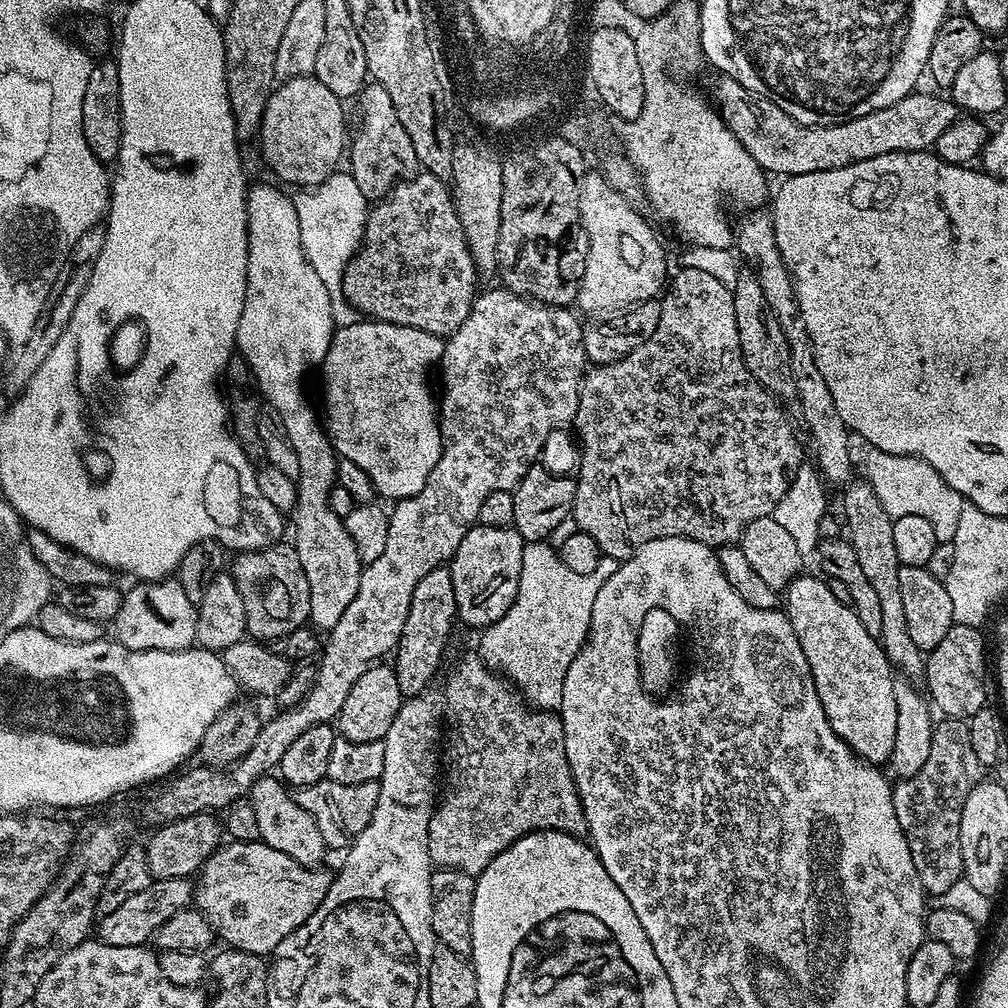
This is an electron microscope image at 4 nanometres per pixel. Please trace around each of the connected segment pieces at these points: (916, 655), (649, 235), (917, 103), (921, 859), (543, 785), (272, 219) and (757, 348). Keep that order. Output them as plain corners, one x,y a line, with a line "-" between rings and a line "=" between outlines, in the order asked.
852,482
843,489
844,512
842,520
846,525
846,539
854,546
854,554
858,554
858,566
866,573
866,579
878,594
878,602
882,602
882,634
879,636
880,646
893,669
905,672
905,677
918,678
925,675
925,653
914,646
910,639
910,629
906,626
906,609
902,607
902,590
898,587
898,570
902,565
898,562
898,554
894,550
894,526
892,516
886,514
882,502
878,502
878,494
874,494
872,485
867,482
=
585,171
583,179
588,257
582,265
584,277
578,280
579,311
588,312
584,314
607,314
617,308
641,304
643,300
657,299
665,291
670,271
655,230
636,213
629,197
623,196
606,182
603,172
=
727,74
719,77
716,84
715,107
724,125
731,130
734,138
746,146
750,158
758,162
765,173
773,177
787,178
798,174
810,174
818,170
838,170
842,166
850,166
854,162
866,162
866,158
878,158
878,154
891,152
922,152
931,149
938,142
938,134
946,130
958,118
958,109
951,99
931,96
928,92
914,90
906,98
894,102
894,106
886,106
882,110
874,110
874,114
862,114
862,118
847,120
841,124
799,124
786,110
774,106
770,98
762,98
753,92
747,92
741,84
=
944,718
935,725
930,754
922,770
895,781
892,790
894,814
898,814
898,826
902,826
902,834
906,834
906,846
910,846
914,870
918,870
918,878
929,897
946,894
946,890
964,875
960,841
962,806
966,806
970,790
980,783
980,772
982,766
978,754
974,754
967,723
963,719
=
472,654
468,656
456,669
452,672
452,677
448,680
448,685
445,686
444,690
442,689
442,701
443,701
443,719
446,721
446,750
448,746
448,760
446,756
446,775
442,780
442,795
439,797
438,803
435,808
432,809
432,817
430,818
430,826
428,827
428,853
432,859
433,865
437,869
443,870
446,868
452,868
456,872
470,872
473,874
478,874
482,870
486,870
486,866
490,866
490,862
494,858
498,858
498,854
502,854
502,850
506,850
512,845
515,840
522,838
526,834
531,832
565,832
571,836
583,837
588,831
588,823
586,822
586,814
582,810
582,802
580,801
580,795
576,789
576,783
572,777
572,771
570,770
570,762
566,758
566,742
564,741
564,727
560,721
559,715
552,710
541,710
538,708
531,707
527,700
524,699
523,695
505,677
501,676
499,672
488,667
483,660
480,659
479,655
=
253,183
248,189
248,201
246,202
246,210
248,211
246,302
242,306
242,318
238,318
235,351
247,362
248,372
256,387
260,389
261,397
263,397
267,404
274,406
274,410
278,410
278,414
282,414
282,426
288,435
290,446
294,446
294,454
298,454
298,474
300,478
296,486
296,510
294,513
294,519
296,519
296,540
294,539
294,547
298,554
298,562
302,562
302,570
306,570
306,582
310,582
311,623
317,629
324,628
323,630
330,630
338,622
338,618
342,618
342,614
346,614
346,606
350,606
350,602
354,602
354,594
358,594
358,582
360,581
362,571
362,565
358,558
358,550
354,550
354,542
350,538
350,534
346,534
346,526
344,525
341,513
338,514
332,509
331,496
332,488
334,492
334,485
336,484
336,461
338,459
336,450
332,446
332,439
329,438
317,409
316,412
312,409
312,404
308,401
308,392
304,389
304,379
307,378
308,371
312,367
313,371
317,366
323,364
326,358
326,350
330,350
330,342
332,341
332,333
334,331
334,302
330,298
326,286
322,286
322,278
318,278
318,274
314,274
314,266
310,266
310,262
302,250
302,240
300,238
300,231
298,230
298,216
292,205
292,196
289,193
284,193
287,191
283,187
277,186
275,183
272,184
=
747,271
737,278
732,288
734,322
738,322
740,353
752,377
765,390
781,402
795,401
796,383
794,370
790,370
790,346
786,342
786,334
782,334
782,326
778,326
774,310
770,310
770,302
766,302
766,294
762,291
755,271

